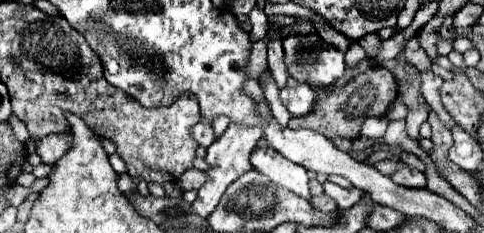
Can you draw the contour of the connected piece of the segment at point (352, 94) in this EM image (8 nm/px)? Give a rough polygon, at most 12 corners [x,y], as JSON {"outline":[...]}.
{"outline":[[369,67],[349,85],[317,91],[317,105],[289,129],[357,139],[383,117],[397,83]]}

